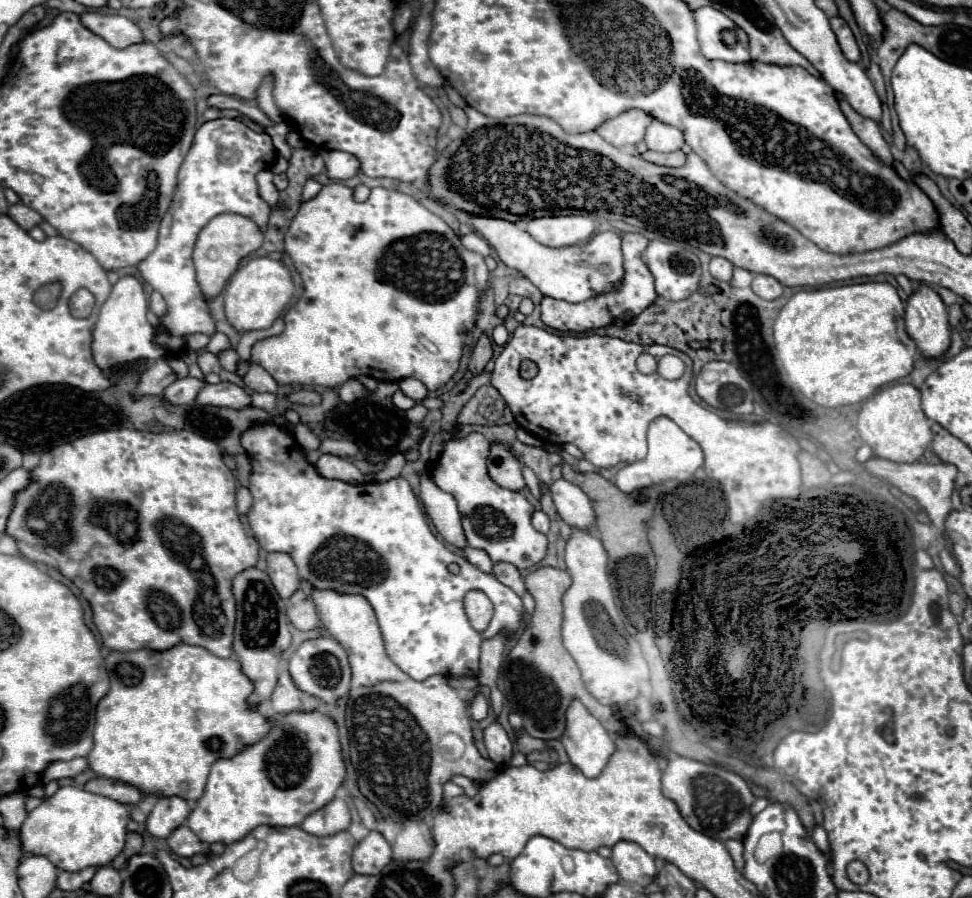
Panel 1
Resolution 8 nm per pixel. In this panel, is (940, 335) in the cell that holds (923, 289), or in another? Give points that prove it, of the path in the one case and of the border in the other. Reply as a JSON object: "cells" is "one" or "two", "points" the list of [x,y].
{"cells":"one","points":[[940,325]]}

